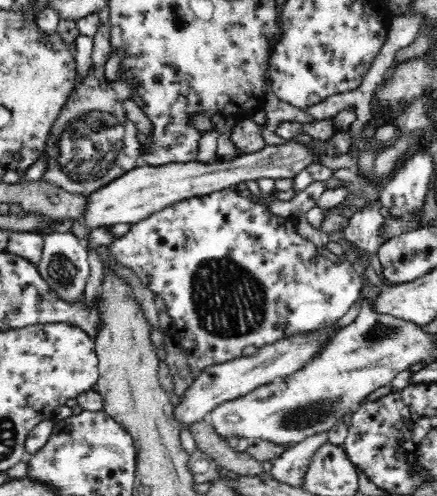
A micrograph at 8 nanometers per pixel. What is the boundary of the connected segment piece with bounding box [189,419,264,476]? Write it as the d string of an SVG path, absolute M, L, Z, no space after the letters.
M200 420L189 430L196 441L197 451L212 459L218 468L242 476L256 476L264 472L261 463L247 451L239 452L220 434L217 434L210 420Z

